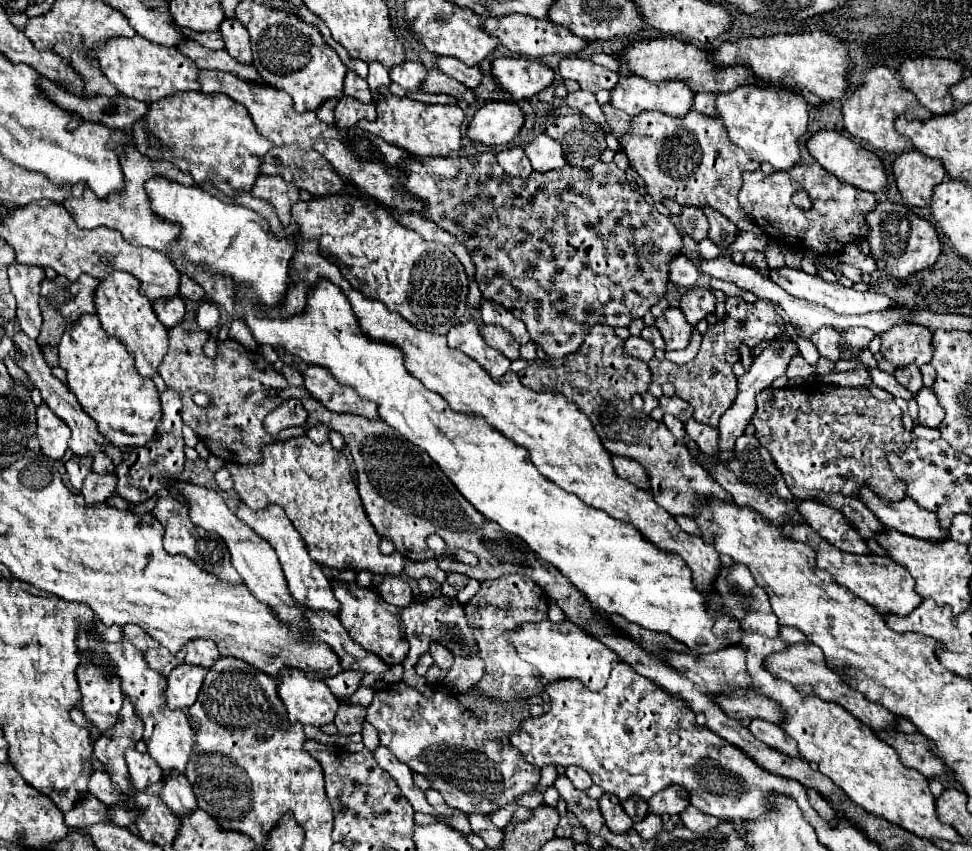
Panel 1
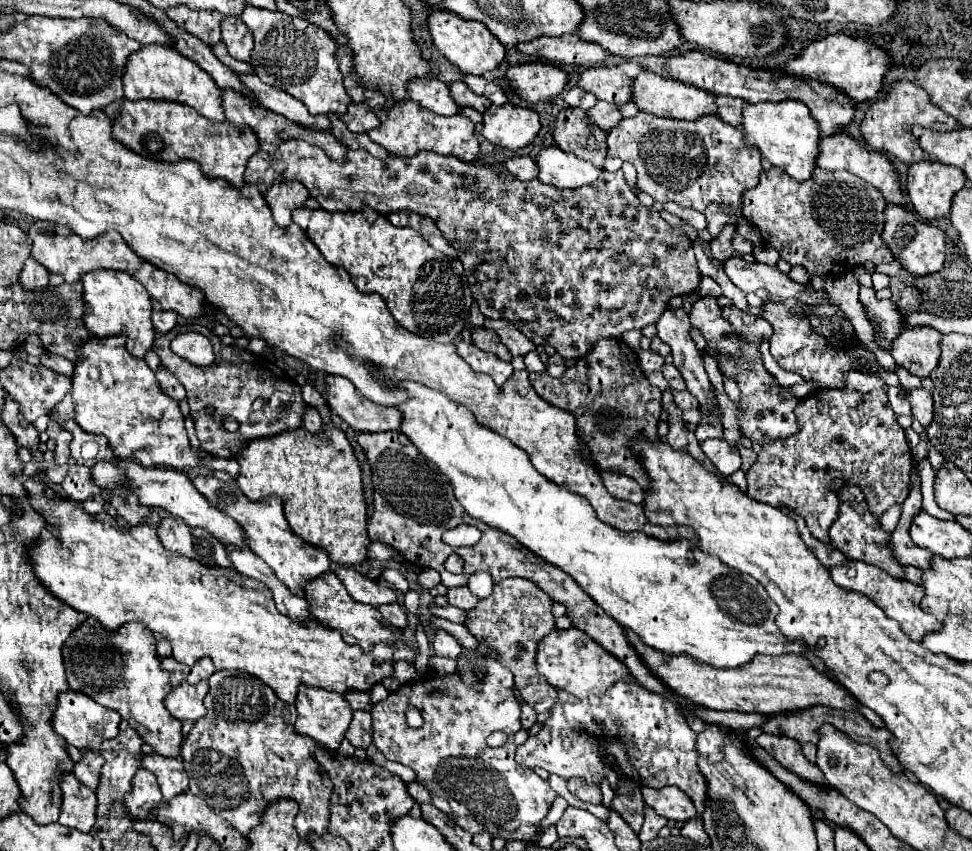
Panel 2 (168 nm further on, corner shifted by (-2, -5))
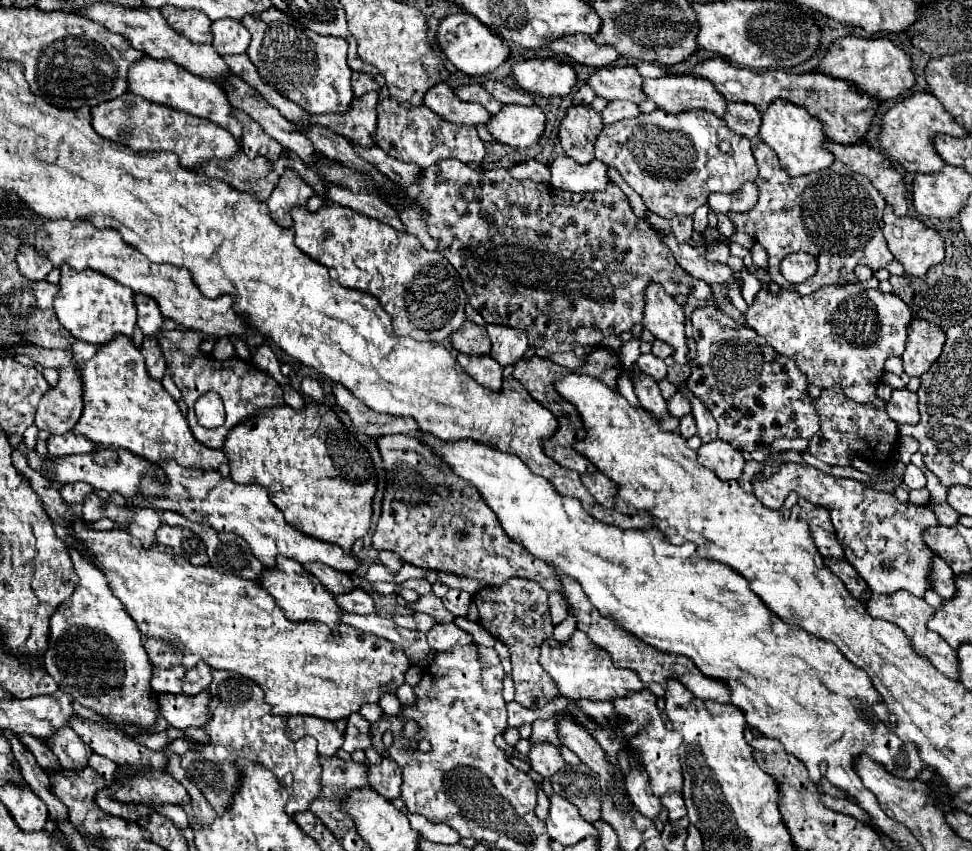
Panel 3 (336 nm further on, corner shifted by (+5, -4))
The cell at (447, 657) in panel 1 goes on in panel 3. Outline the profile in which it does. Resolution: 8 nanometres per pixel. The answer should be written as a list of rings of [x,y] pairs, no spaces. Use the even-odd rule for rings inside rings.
[[[454,623],[434,625],[428,631],[428,645],[432,645],[436,653],[448,651],[454,645],[470,645],[470,643],[472,643],[472,637],[466,631],[462,631],[460,627],[456,627]]]

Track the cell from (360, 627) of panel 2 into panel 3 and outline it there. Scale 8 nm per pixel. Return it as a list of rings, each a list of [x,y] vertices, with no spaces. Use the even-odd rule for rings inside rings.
[[[278,557],[278,565],[274,569],[264,569],[264,577],[260,579],[260,585],[276,599],[278,607],[282,607],[284,615],[294,621],[320,621],[324,625],[328,625],[334,633],[338,633],[338,625],[340,621],[340,613],[344,613],[340,609],[340,605],[336,605],[336,599],[332,593],[328,593],[328,589],[324,589],[324,585],[320,585],[320,581],[316,581],[316,577],[312,577],[312,573],[308,573],[300,563],[286,559],[286,557]]]

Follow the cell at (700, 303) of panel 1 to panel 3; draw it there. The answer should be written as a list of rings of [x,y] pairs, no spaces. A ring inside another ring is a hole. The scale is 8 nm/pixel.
[[[714,305],[694,309],[690,319],[694,325],[692,337],[698,347],[698,357],[690,363],[692,375],[688,379],[688,387],[712,411],[712,417],[718,421],[718,437],[722,441],[728,441],[738,451],[750,453],[756,449],[766,449],[774,439],[780,437],[810,439],[820,429],[816,409],[812,407],[812,401],[806,393],[806,377],[794,365],[794,361],[778,355],[754,329],[738,325],[736,321],[720,313]]]

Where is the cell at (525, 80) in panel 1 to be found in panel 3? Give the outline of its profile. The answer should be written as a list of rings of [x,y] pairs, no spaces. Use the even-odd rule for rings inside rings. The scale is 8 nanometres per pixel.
[[[522,59],[512,67],[514,81],[520,89],[532,95],[554,97],[568,95],[576,83],[570,63],[558,59]]]

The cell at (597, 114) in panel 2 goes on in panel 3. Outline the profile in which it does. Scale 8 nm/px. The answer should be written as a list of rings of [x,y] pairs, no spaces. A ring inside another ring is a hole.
[[[610,101],[600,115],[602,115],[604,125],[608,125],[626,117],[636,117],[640,115],[640,111],[638,111],[638,105],[632,101]]]

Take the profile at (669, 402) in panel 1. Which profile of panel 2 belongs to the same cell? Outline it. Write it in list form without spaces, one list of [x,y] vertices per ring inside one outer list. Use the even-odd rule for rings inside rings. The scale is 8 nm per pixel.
[[[687,410],[687,412],[683,414],[683,422],[685,422],[687,430],[695,432],[695,428],[697,428],[699,422],[701,422],[701,412],[699,412],[699,410]]]

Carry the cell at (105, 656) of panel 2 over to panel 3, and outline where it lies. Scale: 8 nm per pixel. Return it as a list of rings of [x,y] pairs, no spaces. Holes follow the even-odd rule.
[[[70,549],[78,585],[74,595],[50,617],[50,647],[44,667],[60,689],[70,693],[82,707],[100,713],[116,725],[134,725],[140,733],[156,727],[160,717],[158,699],[150,687],[152,663],[142,645],[136,621],[118,597],[112,595],[102,571]]]

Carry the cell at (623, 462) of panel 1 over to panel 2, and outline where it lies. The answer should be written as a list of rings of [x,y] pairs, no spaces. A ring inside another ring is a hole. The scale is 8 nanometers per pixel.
[[[603,474],[601,476],[607,492],[617,498],[617,500],[627,500],[633,504],[641,504],[643,502],[643,490],[637,486],[637,482],[631,482],[631,478],[623,476],[623,474]]]

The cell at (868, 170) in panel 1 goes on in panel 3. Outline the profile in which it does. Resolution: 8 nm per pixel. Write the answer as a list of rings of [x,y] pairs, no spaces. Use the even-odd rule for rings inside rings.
[[[824,141],[824,147],[838,161],[848,165],[852,171],[866,175],[870,179],[870,183],[886,199],[886,203],[892,205],[892,209],[898,217],[908,213],[904,179],[896,169],[892,169],[892,163],[882,153],[874,151],[866,143],[840,145],[840,143],[832,143],[832,141]]]

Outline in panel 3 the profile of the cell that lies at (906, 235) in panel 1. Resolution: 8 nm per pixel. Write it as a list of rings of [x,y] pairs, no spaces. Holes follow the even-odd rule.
[[[886,205],[886,209],[884,209],[884,229],[882,231],[884,231],[884,237],[888,241],[888,247],[894,255],[894,259],[900,261],[904,265],[906,273],[910,273],[914,277],[922,277],[932,265],[936,265],[944,259],[944,241],[940,237],[940,233],[926,227],[918,219],[896,217],[890,205]]]

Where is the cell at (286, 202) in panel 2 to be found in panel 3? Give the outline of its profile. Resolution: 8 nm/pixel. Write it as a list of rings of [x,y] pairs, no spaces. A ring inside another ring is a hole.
[[[286,169],[280,177],[276,189],[266,201],[270,217],[282,227],[292,227],[290,209],[296,205],[306,205],[306,201],[314,195],[312,187],[300,179],[300,175],[292,169]]]

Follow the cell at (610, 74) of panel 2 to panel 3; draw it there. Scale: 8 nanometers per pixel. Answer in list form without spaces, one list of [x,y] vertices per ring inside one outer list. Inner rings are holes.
[[[600,67],[596,69],[586,85],[598,95],[608,101],[612,99],[628,99],[632,103],[640,103],[646,99],[642,93],[642,77],[636,73],[634,67]]]

